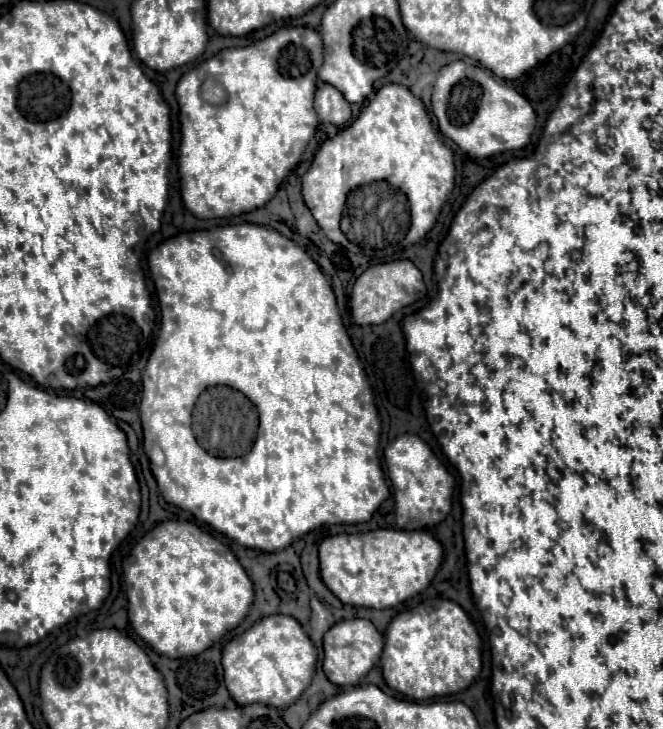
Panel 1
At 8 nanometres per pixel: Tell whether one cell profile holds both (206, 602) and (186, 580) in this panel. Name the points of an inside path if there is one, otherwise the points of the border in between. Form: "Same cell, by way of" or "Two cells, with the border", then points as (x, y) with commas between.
Same cell, by way of (196, 591)

